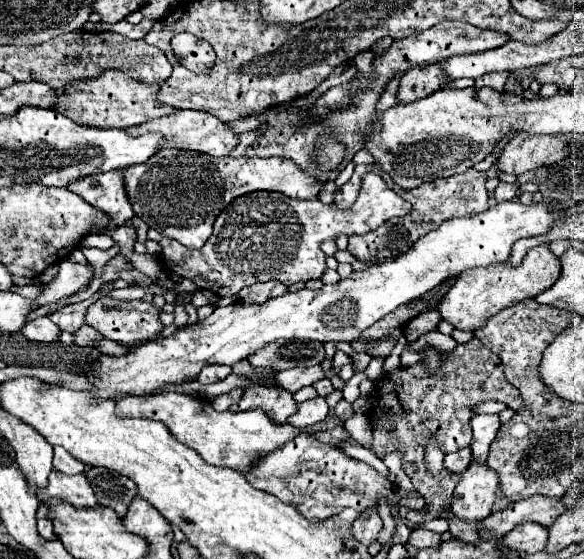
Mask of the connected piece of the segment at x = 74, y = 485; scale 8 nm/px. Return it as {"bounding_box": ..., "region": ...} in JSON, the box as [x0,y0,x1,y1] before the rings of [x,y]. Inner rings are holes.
{"bounding_box":[39,471,97,507],"region":[[[51,471],[47,489],[39,493],[39,501],[49,501],[49,499],[63,499],[69,501],[75,507],[93,507],[97,505],[93,491],[85,479],[85,475],[63,475],[59,471]]]}

